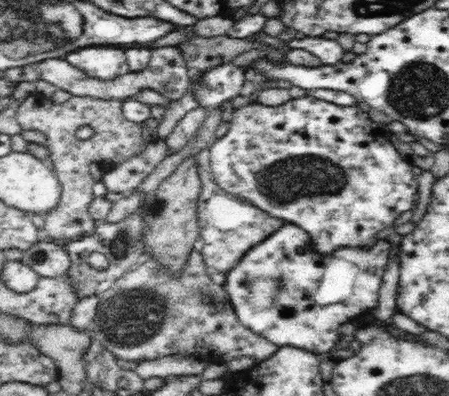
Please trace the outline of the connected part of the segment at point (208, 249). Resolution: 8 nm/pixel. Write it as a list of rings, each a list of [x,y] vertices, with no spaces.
[[[203,149],[196,155],[198,160],[198,176],[202,182],[202,191],[198,197],[196,215],[199,225],[199,236],[204,245],[200,251],[210,272],[227,273],[247,255],[246,251],[257,243],[264,241],[272,231],[278,231],[284,221],[268,217],[264,210],[252,205],[247,199],[229,194],[220,189],[212,179],[209,170],[209,153]]]

